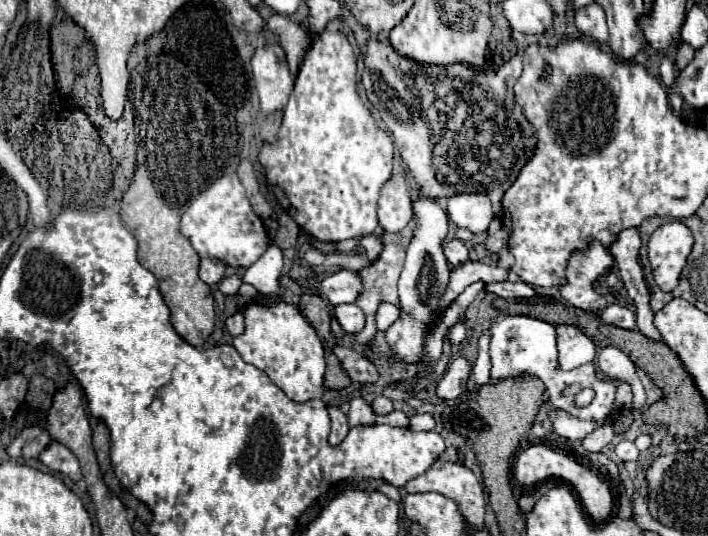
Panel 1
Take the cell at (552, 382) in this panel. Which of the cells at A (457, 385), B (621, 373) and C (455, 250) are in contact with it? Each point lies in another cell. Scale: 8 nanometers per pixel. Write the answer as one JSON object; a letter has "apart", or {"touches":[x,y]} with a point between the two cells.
{"A":"apart","B":{"touches":[602,375]},"C":"apart"}

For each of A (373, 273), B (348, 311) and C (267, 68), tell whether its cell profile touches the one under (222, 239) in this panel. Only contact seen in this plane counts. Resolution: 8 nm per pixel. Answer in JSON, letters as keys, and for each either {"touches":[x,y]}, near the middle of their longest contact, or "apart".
{"A":"apart","B":"apart","C":"apart"}

